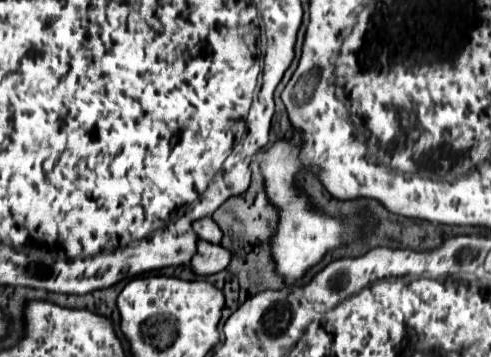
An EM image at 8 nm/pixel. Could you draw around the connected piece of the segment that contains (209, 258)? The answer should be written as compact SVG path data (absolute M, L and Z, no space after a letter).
M199 240L197 252L191 258L191 268L195 274L209 276L209 274L217 274L217 272L225 270L229 260L231 260L231 254L223 246Z

